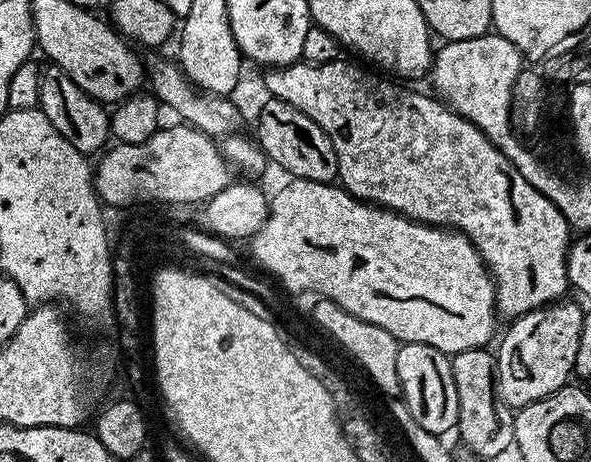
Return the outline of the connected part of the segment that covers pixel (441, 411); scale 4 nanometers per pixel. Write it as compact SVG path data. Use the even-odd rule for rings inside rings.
M402 344L397 353L397 377L403 404L421 429L440 437L446 436L446 431L456 430L459 421L457 385L453 385L451 361L444 351L433 349L433 345Z

